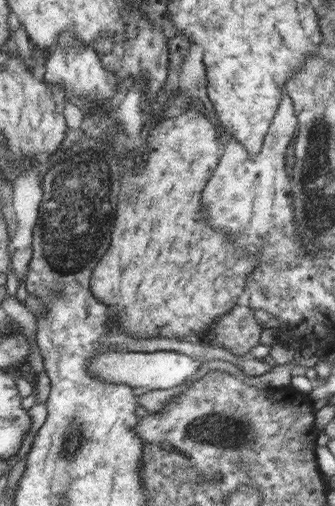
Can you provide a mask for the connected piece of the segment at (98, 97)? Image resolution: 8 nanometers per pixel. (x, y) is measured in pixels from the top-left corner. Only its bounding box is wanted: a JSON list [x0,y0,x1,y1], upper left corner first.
[43,32,119,103]

